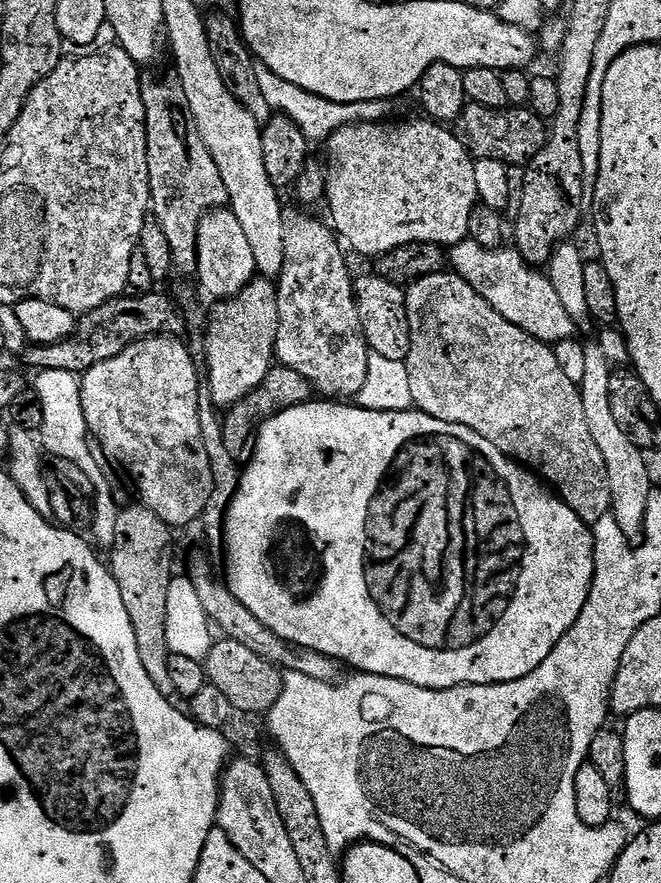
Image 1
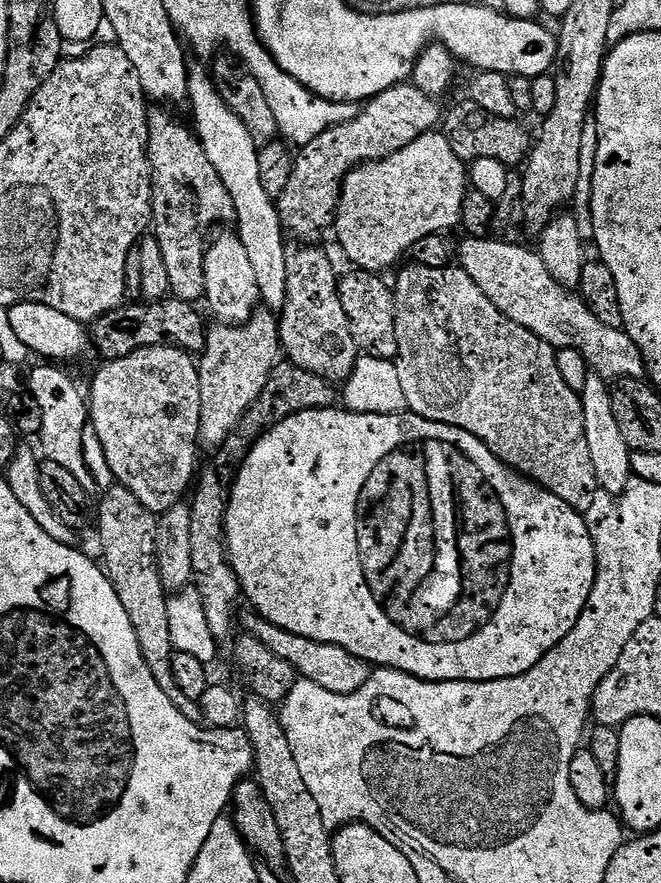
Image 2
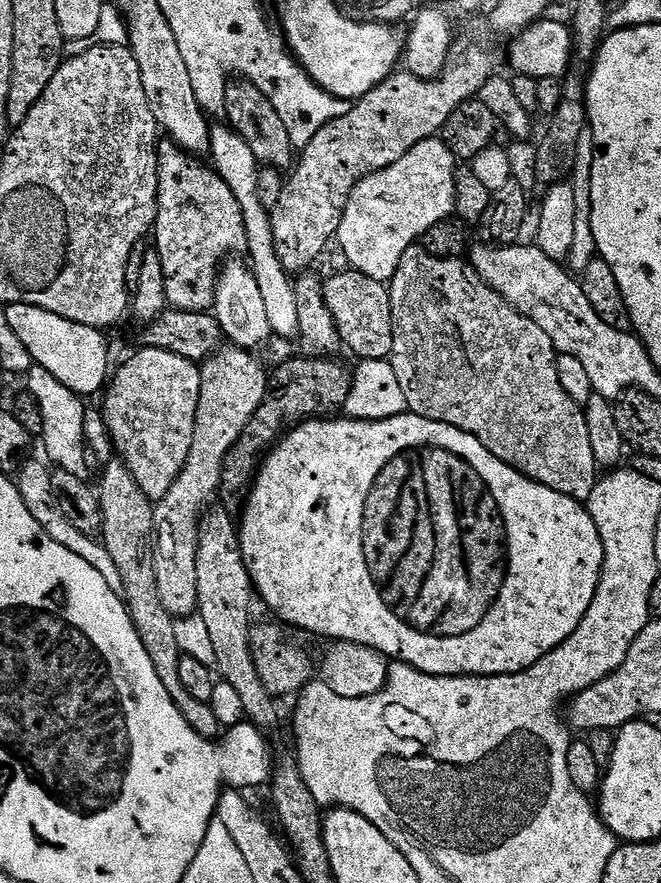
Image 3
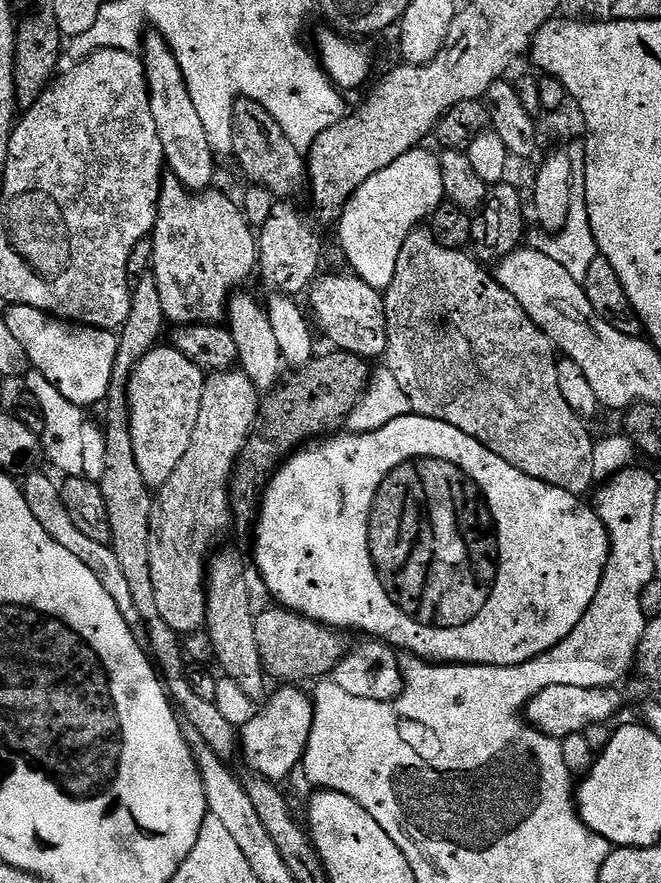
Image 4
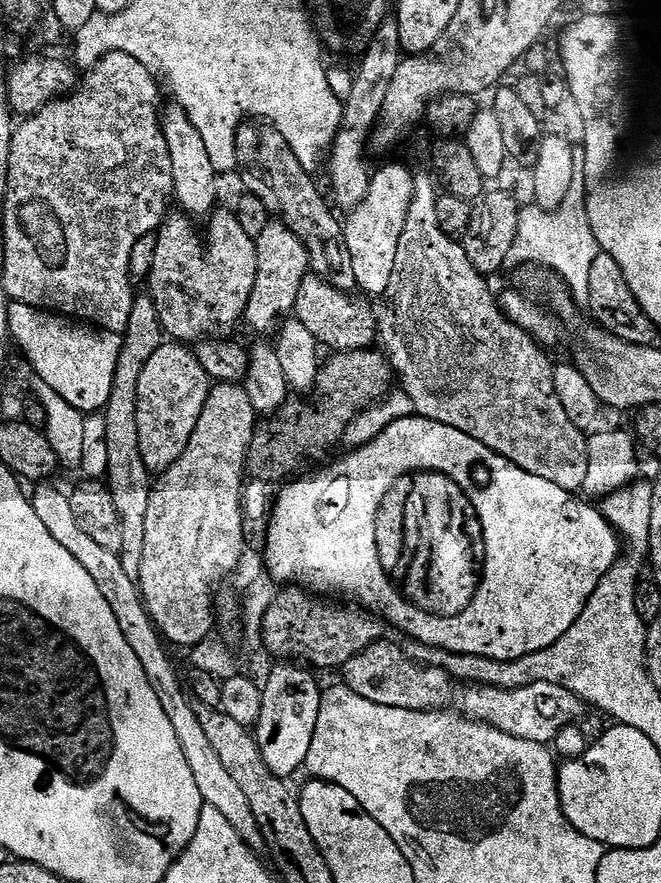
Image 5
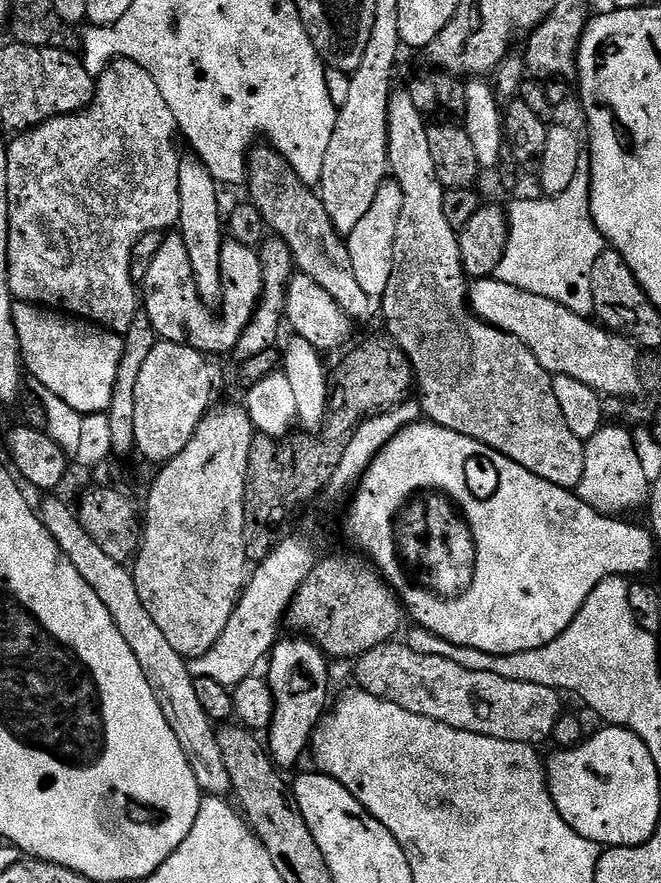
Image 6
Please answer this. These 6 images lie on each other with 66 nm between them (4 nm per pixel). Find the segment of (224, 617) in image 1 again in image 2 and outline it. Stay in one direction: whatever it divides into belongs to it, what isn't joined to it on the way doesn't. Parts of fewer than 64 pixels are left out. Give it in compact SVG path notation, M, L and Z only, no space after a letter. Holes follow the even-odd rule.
M241 611L238 616L239 627L245 633L262 642L274 658L282 662L290 662L297 677L322 686L322 690L330 690L330 694L354 694L366 686L370 675L370 666L362 658L350 654L350 650L342 650L342 646L330 646L326 642L314 642L310 638L302 638L298 634L290 634L290 630L282 630L282 626L274 626L270 621L257 616L255 611Z

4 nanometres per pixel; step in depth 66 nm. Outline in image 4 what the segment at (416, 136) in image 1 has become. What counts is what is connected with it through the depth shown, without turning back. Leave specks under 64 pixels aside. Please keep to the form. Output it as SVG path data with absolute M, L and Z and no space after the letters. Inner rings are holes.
M412 148L398 162L390 162L386 170L378 170L374 178L366 178L338 217L340 246L352 267L349 269L375 288L387 290L394 282L398 254L402 254L406 238L445 203L439 155L426 149Z

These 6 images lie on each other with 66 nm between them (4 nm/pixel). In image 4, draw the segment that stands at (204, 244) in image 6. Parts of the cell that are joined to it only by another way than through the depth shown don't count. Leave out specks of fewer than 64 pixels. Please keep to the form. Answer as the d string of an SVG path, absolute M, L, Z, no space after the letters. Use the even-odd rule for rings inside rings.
M152 30L142 41L142 59L148 83L150 114L154 114L154 126L158 126L158 138L162 142L167 171L177 176L191 192L211 189L218 156L206 139L206 129L202 127L198 110L190 98L190 90L186 90L186 78L182 78L182 66L178 66L174 50L170 50L159 32Z

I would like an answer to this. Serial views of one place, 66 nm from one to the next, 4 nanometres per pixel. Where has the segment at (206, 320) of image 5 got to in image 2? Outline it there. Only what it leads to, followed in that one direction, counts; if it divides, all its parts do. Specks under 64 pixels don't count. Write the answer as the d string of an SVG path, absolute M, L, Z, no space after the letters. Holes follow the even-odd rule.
M156 111L148 117L148 161L152 167L151 227L158 238L158 246L162 246L162 258L166 261L166 271L170 277L171 295L180 300L199 302L198 300L205 299L206 270L204 267L210 237L213 235L212 227L215 224L228 226L235 221L234 202L230 199L230 190L226 190L222 178L218 178L218 170L214 170L210 158L206 158L206 150L195 131L187 123L184 125L178 117L171 116L168 113L171 111Z

